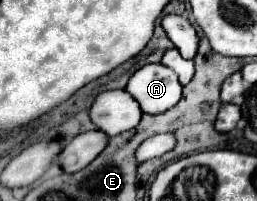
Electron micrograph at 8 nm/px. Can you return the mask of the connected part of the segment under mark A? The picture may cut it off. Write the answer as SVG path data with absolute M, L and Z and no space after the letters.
M162 63L144 65L138 69L130 81L126 91L140 103L144 113L164 113L174 107L182 97L182 85L172 69Z

